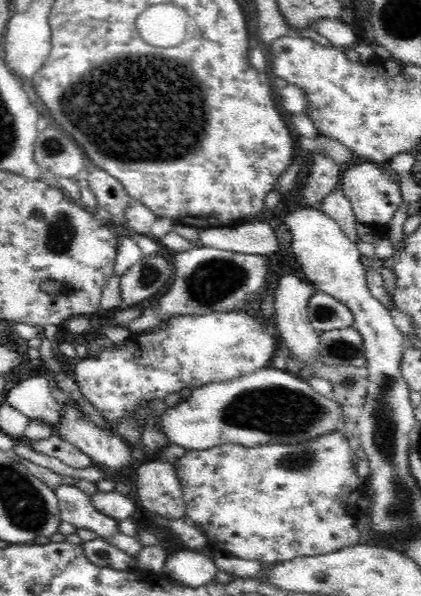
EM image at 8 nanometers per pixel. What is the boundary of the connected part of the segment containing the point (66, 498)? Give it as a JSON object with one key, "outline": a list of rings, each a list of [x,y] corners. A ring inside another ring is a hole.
{"outline":[[[63,484],[55,488],[61,510],[61,520],[77,528],[91,529],[103,539],[116,535],[118,521],[95,509],[90,496],[75,487],[74,484]]]}

